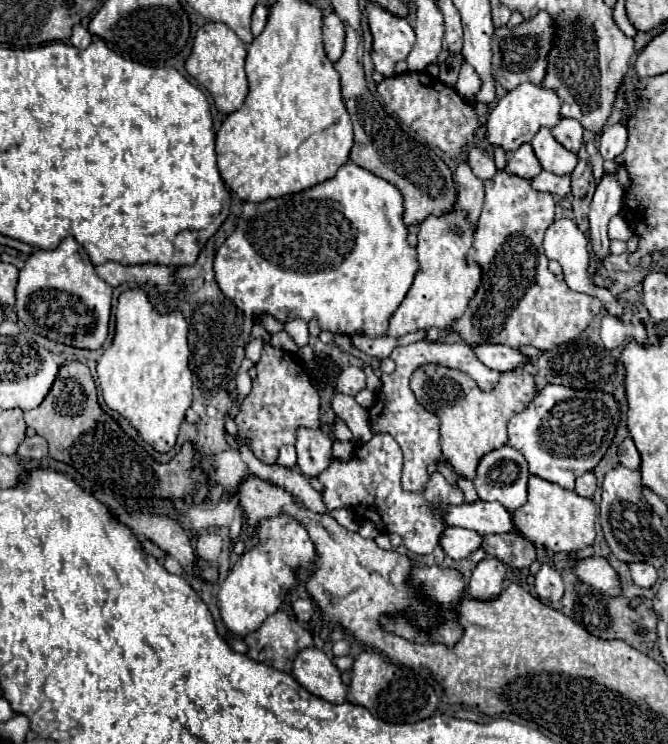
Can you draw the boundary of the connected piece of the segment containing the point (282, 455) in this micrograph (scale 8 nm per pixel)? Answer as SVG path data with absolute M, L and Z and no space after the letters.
M283 446L277 458L277 464L287 466L287 468L297 468L297 454L295 454L295 446Z

